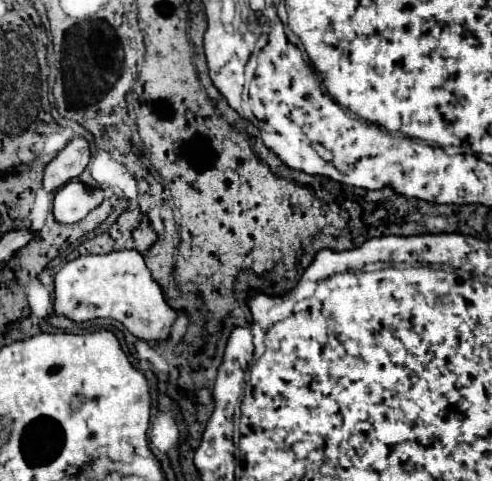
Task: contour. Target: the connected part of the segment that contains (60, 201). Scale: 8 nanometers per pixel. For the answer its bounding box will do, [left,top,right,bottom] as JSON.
[54,180,104,224]

